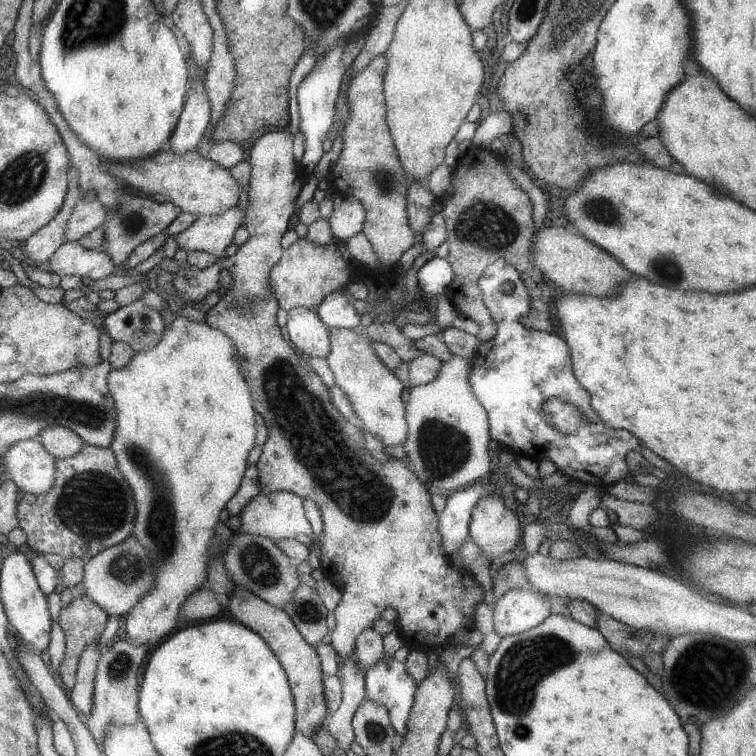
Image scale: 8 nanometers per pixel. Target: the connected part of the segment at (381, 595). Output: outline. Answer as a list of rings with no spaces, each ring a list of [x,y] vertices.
[[[287,127],[279,130],[269,130],[269,132],[264,133],[262,136],[259,136],[255,140],[251,150],[249,150],[249,156],[247,156],[247,161],[251,168],[251,176],[249,176],[247,191],[247,207],[246,213],[243,219],[243,225],[245,225],[245,230],[247,230],[249,236],[237,247],[237,250],[228,257],[221,258],[221,260],[216,260],[211,266],[207,268],[200,269],[186,264],[181,264],[178,266],[177,272],[173,274],[173,280],[170,281],[169,286],[176,291],[176,294],[185,302],[190,303],[193,300],[203,300],[209,292],[215,292],[218,289],[218,278],[219,272],[226,268],[230,271],[232,283],[221,295],[219,301],[216,305],[207,312],[205,315],[204,322],[207,323],[207,326],[223,332],[225,336],[230,340],[233,350],[235,350],[235,362],[239,366],[239,372],[241,372],[245,382],[248,386],[250,397],[252,400],[253,408],[257,415],[263,418],[263,422],[267,427],[267,440],[263,443],[261,447],[261,453],[256,462],[257,470],[259,470],[258,482],[259,482],[259,492],[258,494],[264,494],[267,490],[272,491],[287,491],[297,494],[302,499],[309,498],[312,500],[317,508],[320,510],[320,518],[322,522],[322,531],[319,535],[318,548],[320,550],[319,557],[319,569],[322,572],[324,578],[328,579],[332,584],[340,590],[341,597],[338,604],[333,610],[335,618],[335,627],[331,632],[330,636],[330,645],[335,650],[337,656],[341,656],[343,660],[352,653],[355,638],[358,634],[361,634],[365,628],[369,628],[371,621],[380,619],[381,612],[385,608],[393,608],[397,612],[398,622],[401,625],[400,635],[402,636],[404,642],[421,642],[426,648],[436,649],[439,652],[445,652],[450,650],[451,645],[449,641],[454,640],[455,634],[461,630],[461,628],[471,627],[474,618],[475,605],[483,600],[485,592],[481,588],[481,584],[476,581],[473,577],[473,574],[468,569],[463,569],[461,567],[454,567],[447,561],[447,557],[443,554],[443,548],[441,548],[441,536],[439,536],[438,530],[438,515],[435,514],[431,502],[430,496],[427,494],[427,486],[423,484],[408,468],[408,464],[405,464],[403,460],[398,458],[393,458],[387,455],[387,460],[383,462],[377,462],[369,450],[365,448],[364,439],[362,438],[361,428],[357,428],[352,424],[349,424],[343,416],[331,404],[329,400],[329,387],[325,386],[321,380],[318,379],[317,374],[313,372],[312,368],[305,361],[297,355],[296,349],[292,347],[292,344],[287,340],[283,339],[281,332],[279,331],[279,326],[275,322],[275,314],[279,310],[279,306],[275,298],[273,298],[271,289],[269,288],[269,276],[271,267],[281,258],[281,253],[283,249],[279,245],[279,239],[283,232],[288,229],[287,224],[291,214],[295,213],[295,204],[297,202],[297,196],[301,187],[304,183],[304,173],[298,166],[298,163],[293,159],[293,154],[291,154],[291,134],[287,131]]]

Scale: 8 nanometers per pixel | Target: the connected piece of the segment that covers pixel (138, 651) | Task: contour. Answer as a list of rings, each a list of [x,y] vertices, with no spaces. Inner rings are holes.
[[[127,638],[115,640],[111,646],[102,651],[93,679],[93,692],[91,710],[83,719],[87,725],[87,730],[91,732],[95,744],[103,752],[103,736],[105,736],[105,726],[127,726],[135,724],[140,719],[138,716],[138,692],[137,676],[139,670],[148,655],[147,646],[133,646]]]

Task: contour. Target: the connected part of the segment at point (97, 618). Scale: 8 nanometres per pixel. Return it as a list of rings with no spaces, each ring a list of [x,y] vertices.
[[[86,595],[72,598],[58,614],[58,624],[63,630],[65,646],[63,658],[57,668],[63,686],[68,692],[73,688],[80,654],[87,646],[98,640],[107,622],[107,615]]]

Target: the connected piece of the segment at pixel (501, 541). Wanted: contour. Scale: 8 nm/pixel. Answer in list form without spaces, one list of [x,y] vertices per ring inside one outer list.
[[[489,494],[471,511],[468,537],[480,549],[479,558],[489,564],[515,549],[519,540],[519,522],[511,508],[505,508],[503,497]]]

